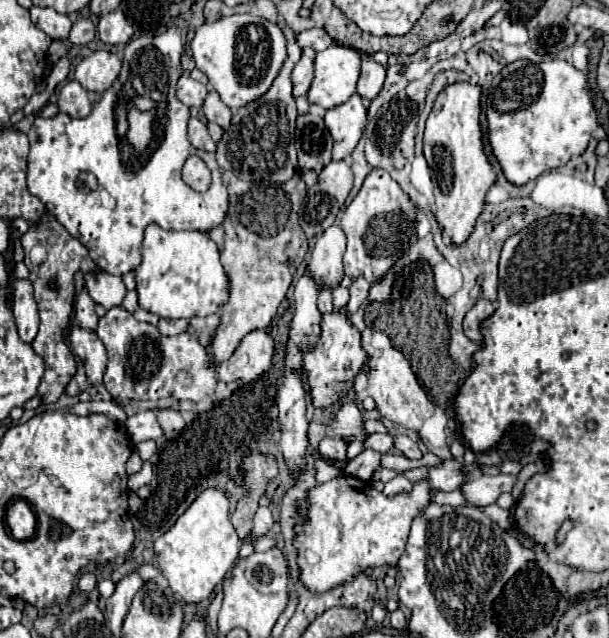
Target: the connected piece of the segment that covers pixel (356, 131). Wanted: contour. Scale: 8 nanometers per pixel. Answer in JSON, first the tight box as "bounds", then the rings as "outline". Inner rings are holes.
{"bounds":[325,94,367,160],"outline":[[[359,94],[325,112],[325,126],[333,136],[333,160],[345,160],[357,146],[367,124],[367,108]]]}

